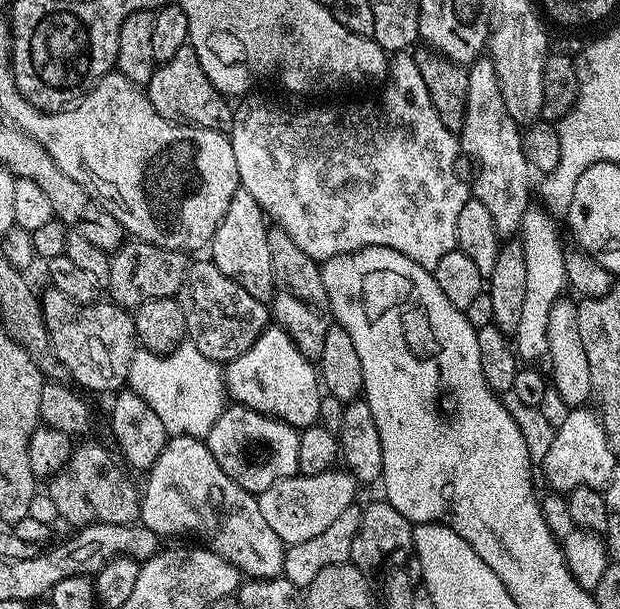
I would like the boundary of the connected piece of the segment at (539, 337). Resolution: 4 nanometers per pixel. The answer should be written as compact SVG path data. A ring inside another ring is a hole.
M536 205L529 206L524 220L520 222L518 238L522 249L526 249L526 298L522 305L522 317L514 332L515 353L521 360L543 360L548 354L546 325L550 325L550 309L565 294L568 278L564 264L565 248L560 247L559 229L556 223Z

